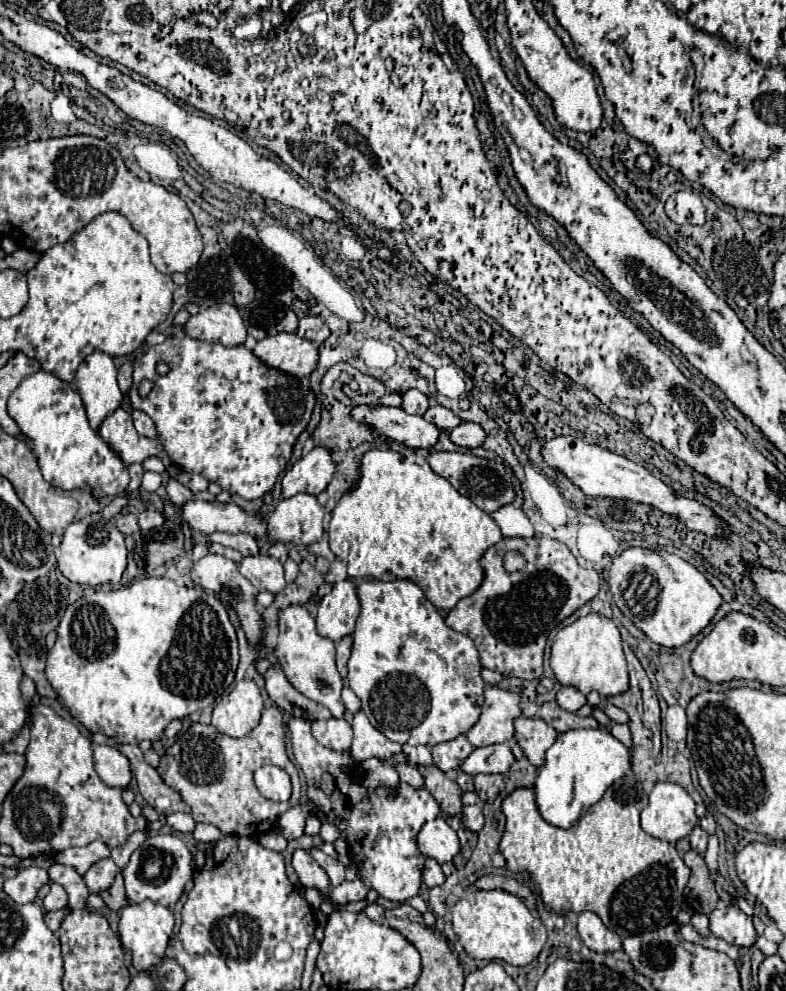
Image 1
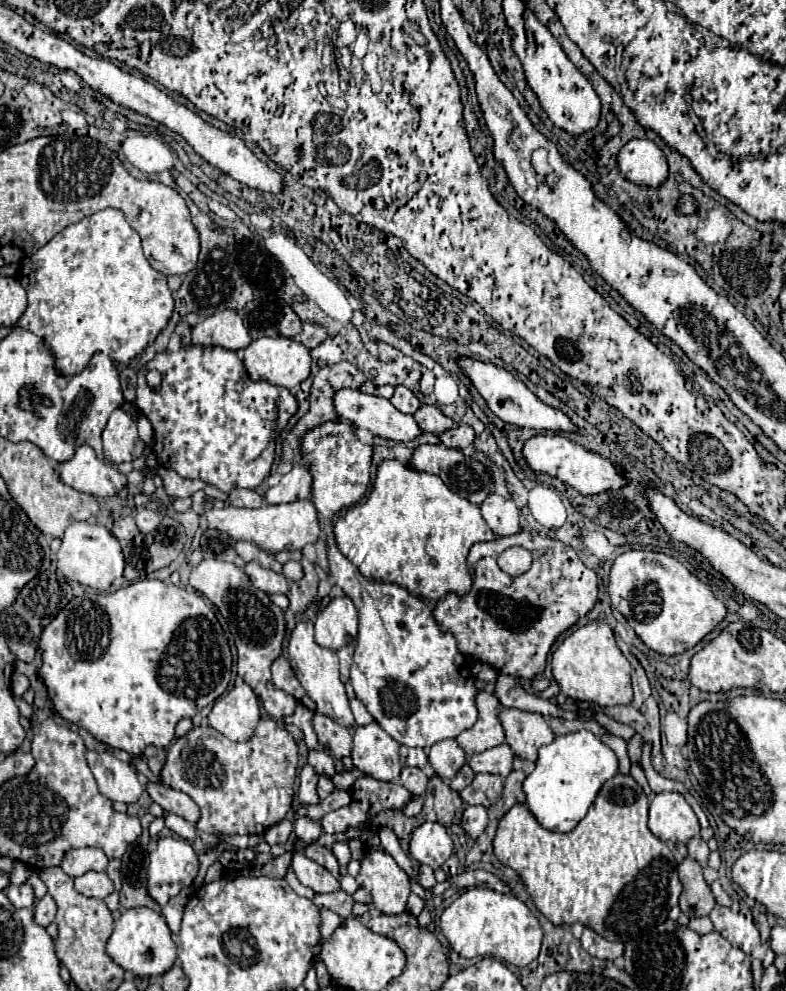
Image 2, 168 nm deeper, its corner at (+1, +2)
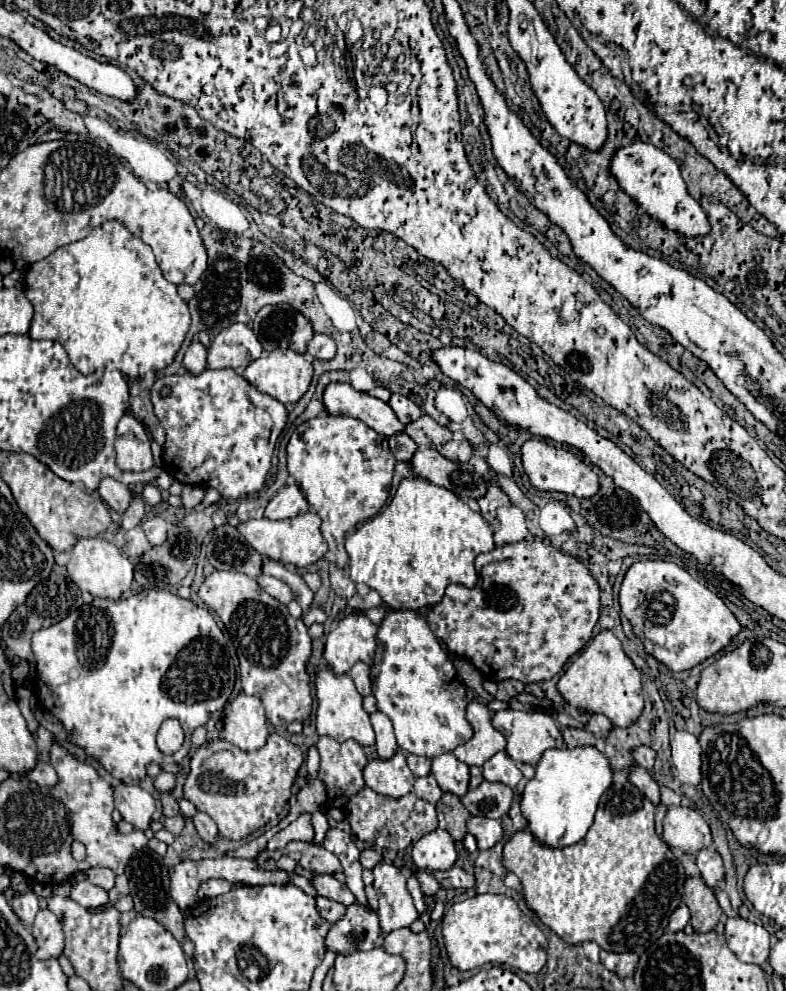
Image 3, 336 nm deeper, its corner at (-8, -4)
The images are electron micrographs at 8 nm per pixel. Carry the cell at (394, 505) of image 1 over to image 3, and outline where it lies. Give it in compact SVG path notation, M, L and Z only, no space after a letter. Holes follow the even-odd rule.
M405 478L401 480L395 496L383 508L383 512L365 520L351 536L347 536L345 548L349 552L349 576L353 582L363 582L371 590L377 590L383 602L395 610L419 610L423 606L439 604L449 584L463 584L467 588L473 588L477 584L473 562L477 554L491 552L495 548L495 542L489 522L479 512L473 512L453 492L423 478Z

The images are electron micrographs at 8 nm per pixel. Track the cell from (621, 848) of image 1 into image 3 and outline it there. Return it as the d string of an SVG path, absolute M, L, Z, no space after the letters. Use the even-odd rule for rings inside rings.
M631 782L613 784L599 800L595 822L587 836L565 848L551 848L541 844L529 830L515 832L503 848L503 866L519 876L527 906L539 916L567 944L581 944L585 940L597 942L609 952L637 952L641 954L649 944L665 934L669 916L679 908L685 884L685 870L671 848L657 836L653 822L653 802Z

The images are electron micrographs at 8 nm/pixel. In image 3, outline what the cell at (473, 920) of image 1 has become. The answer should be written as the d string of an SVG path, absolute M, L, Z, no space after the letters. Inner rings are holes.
M477 894L457 902L443 916L443 938L449 962L459 970L471 970L483 964L499 964L535 974L547 962L547 938L541 928L525 916L509 896Z

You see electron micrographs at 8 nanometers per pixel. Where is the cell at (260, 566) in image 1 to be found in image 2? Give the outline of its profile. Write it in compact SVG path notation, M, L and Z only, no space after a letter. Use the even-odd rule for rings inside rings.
M248 562L244 572L248 574L250 582L266 594L288 594L288 580L284 574L276 574L274 570L266 570L256 562Z

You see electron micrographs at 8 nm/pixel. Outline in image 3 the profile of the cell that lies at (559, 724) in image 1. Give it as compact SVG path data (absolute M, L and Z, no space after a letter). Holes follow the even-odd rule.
M563 728L563 740L567 748L575 746L595 746L597 750L605 750L605 738L593 736L589 730L577 730L577 728Z

